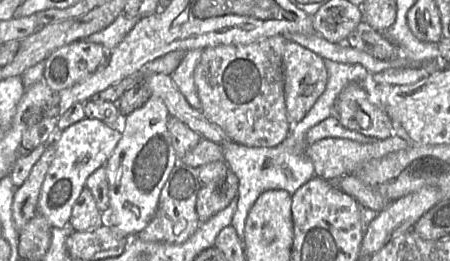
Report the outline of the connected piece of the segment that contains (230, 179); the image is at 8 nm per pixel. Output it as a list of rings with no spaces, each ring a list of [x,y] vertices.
[[[229,169],[220,180],[202,185],[196,200],[196,212],[200,223],[224,210],[238,196],[239,180]]]

